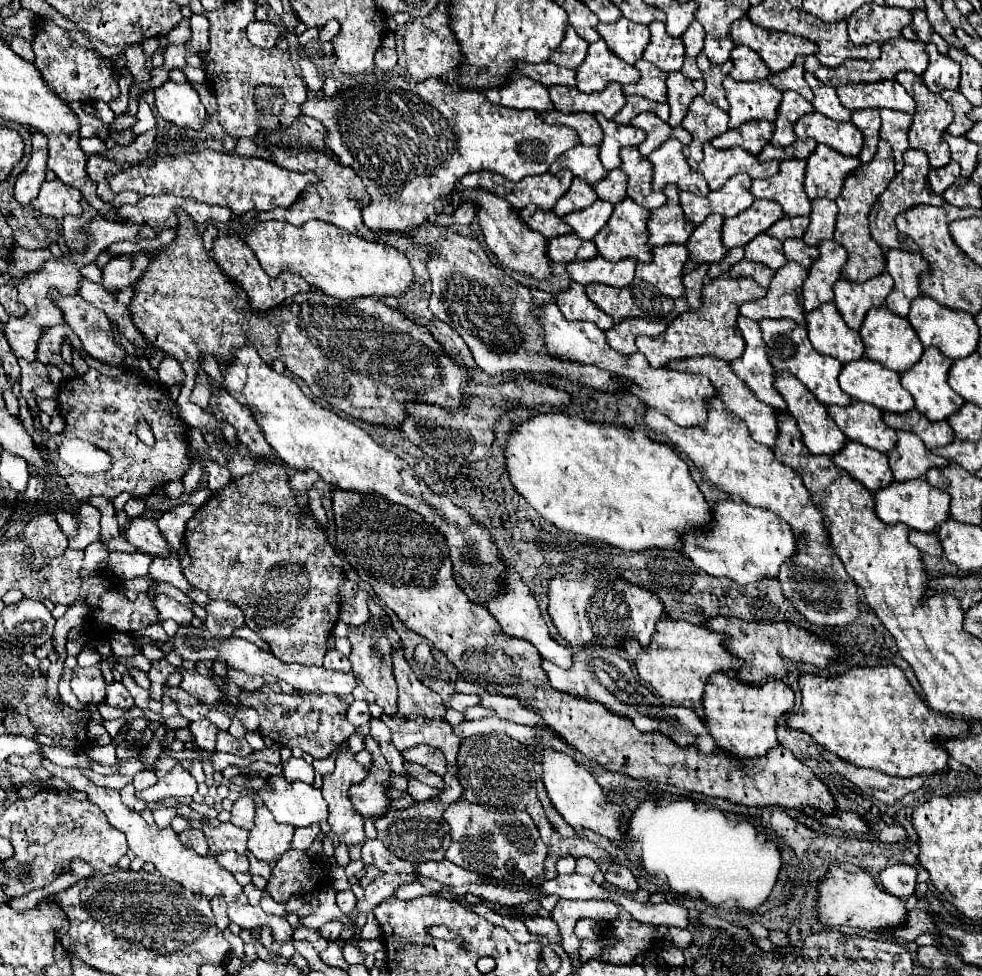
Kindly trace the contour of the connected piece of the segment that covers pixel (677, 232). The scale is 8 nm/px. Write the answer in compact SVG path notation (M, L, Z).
M667 186L663 190L667 194L667 204L653 210L649 218L649 246L663 246L663 244L685 244L689 236L693 234L695 224L691 224L691 230L687 228L685 214L679 206L679 190L675 186Z

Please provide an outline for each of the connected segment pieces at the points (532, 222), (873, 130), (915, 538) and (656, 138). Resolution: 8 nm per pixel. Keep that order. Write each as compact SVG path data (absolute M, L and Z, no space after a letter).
M525 206L519 212L519 216L523 218L523 222L527 222L529 228L541 232L547 240L571 232L571 228L567 226L567 222L563 222L561 218L557 218L553 210L539 210L539 206Z
M859 110L859 112L853 112L851 122L855 126L859 126L859 130L865 136L863 150L859 152L859 160L865 164L865 162L869 162L875 156L877 144L881 140L881 136L879 136L879 126L881 126L879 110Z
M911 530L909 532L909 542L913 546L917 546L923 554L943 556L943 548L941 548L941 542L939 542L939 538L937 538L935 532L927 534L927 532L915 532L915 530Z
M643 112L643 114L635 116L635 118L631 120L631 124L637 126L637 128L643 128L643 130L647 132L645 142L637 146L637 150L639 150L643 156L649 156L649 154L651 154L653 150L657 150L657 146L663 144L665 140L677 138L677 136L679 136L677 132L685 132L681 126L671 128L667 122L663 122L659 116L655 116L655 114L651 114L651 112Z

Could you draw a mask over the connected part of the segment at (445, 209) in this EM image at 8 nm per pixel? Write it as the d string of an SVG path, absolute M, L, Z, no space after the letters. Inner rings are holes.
M389 78L385 82L375 82L375 84L363 84L351 90L345 90L341 94L335 94L333 98L309 98L307 102L303 102L301 108L303 114L317 118L325 130L327 130L327 146L333 150L333 154L339 158L339 162L343 166L349 166L351 170L355 170L355 174L363 180L363 184L367 186L367 192L371 196L371 204L363 210L363 222L369 230L373 232L387 232L387 234L407 234L411 232L415 226L421 226L429 220L433 220L437 214L453 214L453 204L443 200L443 196L449 196L451 190L455 188L455 182L459 178L463 178L469 172L479 172L479 170L489 170L489 172L497 172L501 176L505 176L507 180L515 180L519 182L525 176L535 176L535 174L543 174L551 168L551 164L569 148L573 148L575 144L579 144L579 136L575 134L575 130L567 128L567 126L551 126L545 124L543 118L539 118L539 112L535 110L511 110L511 108L503 108L503 106L495 106L491 104L483 92L477 90L463 90L463 88L455 88L451 84L443 84L443 80L435 80L429 78L425 82L405 82L403 78Z

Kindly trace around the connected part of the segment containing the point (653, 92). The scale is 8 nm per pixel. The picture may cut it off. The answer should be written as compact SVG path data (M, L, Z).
M637 60L635 68L641 72L641 80L637 84L625 86L623 92L625 94L639 94L647 100L655 100L655 102L667 102L667 72L659 70L657 66L653 66L647 60Z

